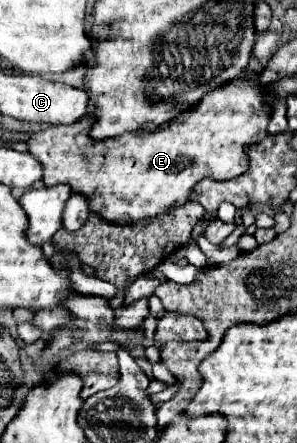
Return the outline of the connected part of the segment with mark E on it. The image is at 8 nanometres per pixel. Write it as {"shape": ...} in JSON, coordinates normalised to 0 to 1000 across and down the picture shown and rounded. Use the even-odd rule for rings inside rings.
{"shape":[[[852,160],[838,165],[838,174],[811,183],[785,178],[724,196],[663,237],[616,251],[596,269],[569,273],[556,287],[529,291],[522,300],[475,300],[475,305],[421,300],[401,309],[320,318],[300,305],[306,278],[286,278],[286,264],[273,264],[246,282],[185,282],[118,300],[91,318],[98,345],[145,368],[152,418],[199,418],[199,413],[239,418],[246,431],[300,445],[306,476],[320,476],[327,485],[340,485],[374,503],[428,508],[495,490],[542,485],[576,467],[616,463],[650,436],[657,413],[670,413],[677,404],[690,400],[710,400],[731,409],[785,404],[818,395],[838,381],[838,363],[818,341],[832,327],[872,323],[906,305],[899,287],[912,273],[912,246],[919,246],[919,233],[933,228],[926,219],[906,214],[899,196],[879,192],[872,169],[879,169],[872,160]]]}

